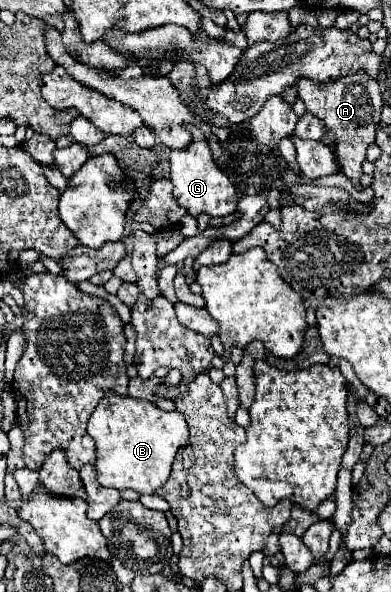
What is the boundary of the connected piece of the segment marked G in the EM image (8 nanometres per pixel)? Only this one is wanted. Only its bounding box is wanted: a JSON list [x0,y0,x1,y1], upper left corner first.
[171,126,237,218]

